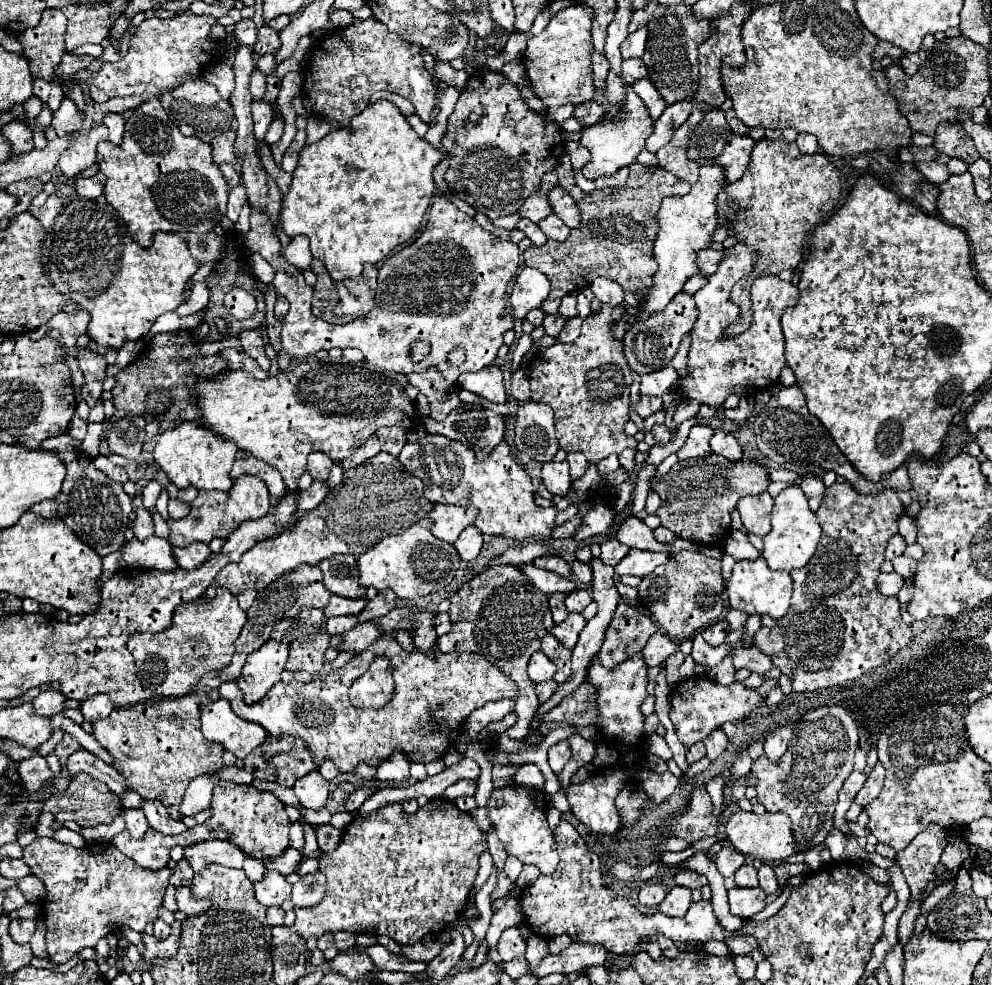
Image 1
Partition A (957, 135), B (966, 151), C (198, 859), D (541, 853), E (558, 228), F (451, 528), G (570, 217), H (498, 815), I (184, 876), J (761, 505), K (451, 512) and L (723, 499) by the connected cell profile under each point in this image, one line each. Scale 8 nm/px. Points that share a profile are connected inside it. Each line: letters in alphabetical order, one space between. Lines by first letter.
A B
C
D H
E
F K
G
I
J
L

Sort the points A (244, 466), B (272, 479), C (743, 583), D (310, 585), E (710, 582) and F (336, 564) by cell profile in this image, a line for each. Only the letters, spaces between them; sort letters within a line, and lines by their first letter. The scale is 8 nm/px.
A B
C
D
E
F

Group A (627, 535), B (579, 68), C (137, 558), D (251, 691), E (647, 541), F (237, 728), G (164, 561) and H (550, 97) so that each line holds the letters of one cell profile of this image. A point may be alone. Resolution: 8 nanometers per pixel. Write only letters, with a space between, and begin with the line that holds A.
A E
B H
C G
D
F

